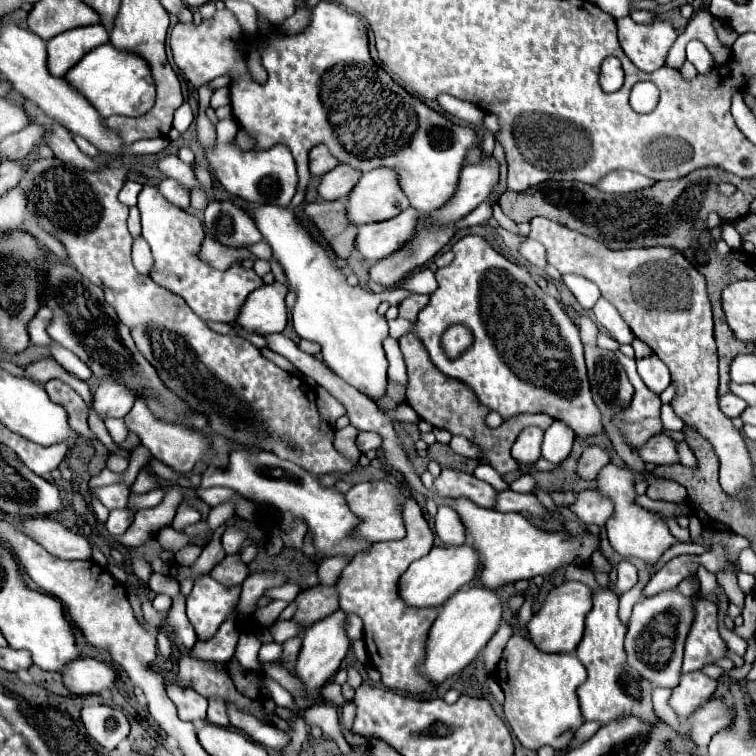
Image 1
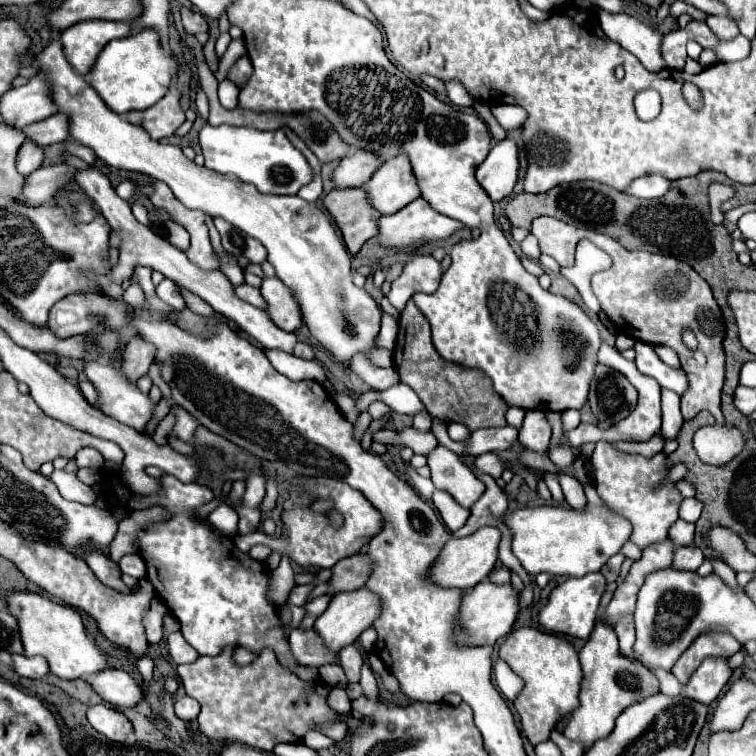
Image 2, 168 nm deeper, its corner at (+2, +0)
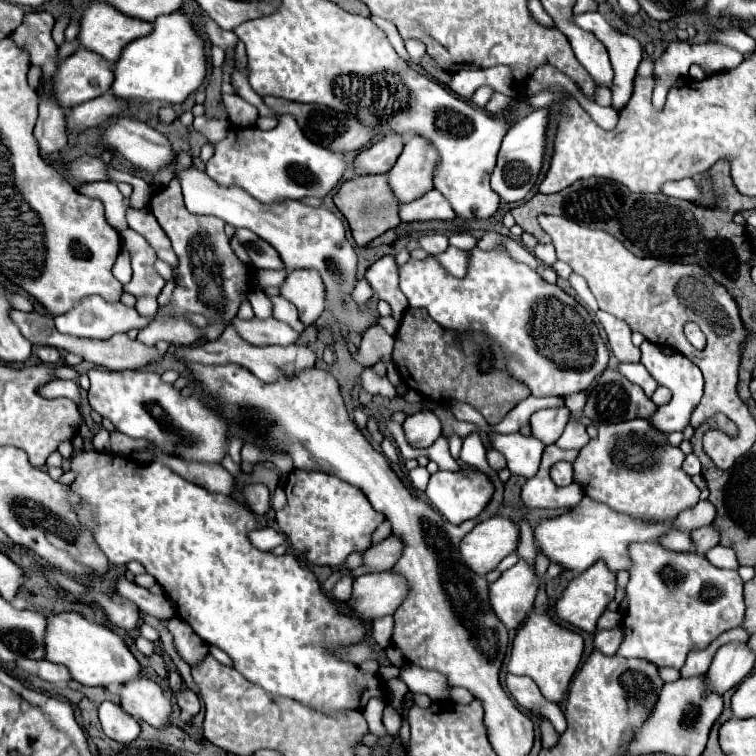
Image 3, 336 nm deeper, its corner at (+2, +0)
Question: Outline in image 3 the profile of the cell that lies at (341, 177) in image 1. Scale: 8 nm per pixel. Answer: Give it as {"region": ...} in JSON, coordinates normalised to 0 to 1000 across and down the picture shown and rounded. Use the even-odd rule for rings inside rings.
{"region":[[[513,177],[495,188],[492,193],[481,196],[471,209],[471,230],[508,230],[513,228],[526,204],[532,204],[534,185],[529,177]]]}

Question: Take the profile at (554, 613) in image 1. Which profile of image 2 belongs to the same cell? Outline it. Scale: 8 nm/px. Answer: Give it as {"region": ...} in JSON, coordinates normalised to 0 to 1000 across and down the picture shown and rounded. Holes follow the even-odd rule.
{"region":[[[791,757],[775,759],[770,765],[751,765],[749,770],[743,770],[741,775],[735,775],[728,783],[725,799],[712,812],[714,828],[725,836],[733,836],[733,839],[775,847],[788,825],[788,810],[791,810],[791,799],[794,799],[799,780],[802,780],[802,767]]]}

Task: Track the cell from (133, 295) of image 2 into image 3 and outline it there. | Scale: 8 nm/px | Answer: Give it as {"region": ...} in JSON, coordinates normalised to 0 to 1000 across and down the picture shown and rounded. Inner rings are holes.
{"region":[[[185,392],[180,399],[180,410],[183,410],[183,415],[204,418],[209,413],[209,399],[204,392]]]}

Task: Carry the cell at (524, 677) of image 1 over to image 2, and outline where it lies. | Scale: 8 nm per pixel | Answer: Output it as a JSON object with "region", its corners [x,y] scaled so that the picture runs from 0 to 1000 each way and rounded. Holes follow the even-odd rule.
{"region":[[[685,831],[664,849],[659,868],[693,899],[690,915],[677,929],[688,947],[693,974],[704,987],[725,979],[735,958],[765,937],[765,913],[770,907],[765,862],[749,844],[706,831]]]}

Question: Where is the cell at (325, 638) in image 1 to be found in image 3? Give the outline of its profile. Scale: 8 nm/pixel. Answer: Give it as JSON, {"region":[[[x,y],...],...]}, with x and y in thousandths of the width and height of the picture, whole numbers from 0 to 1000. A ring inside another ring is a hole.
{"region":[[[521,754],[481,759],[471,765],[468,788],[460,799],[476,817],[492,823],[500,815],[521,812],[540,780],[542,775],[537,775],[537,767],[521,759]]]}

